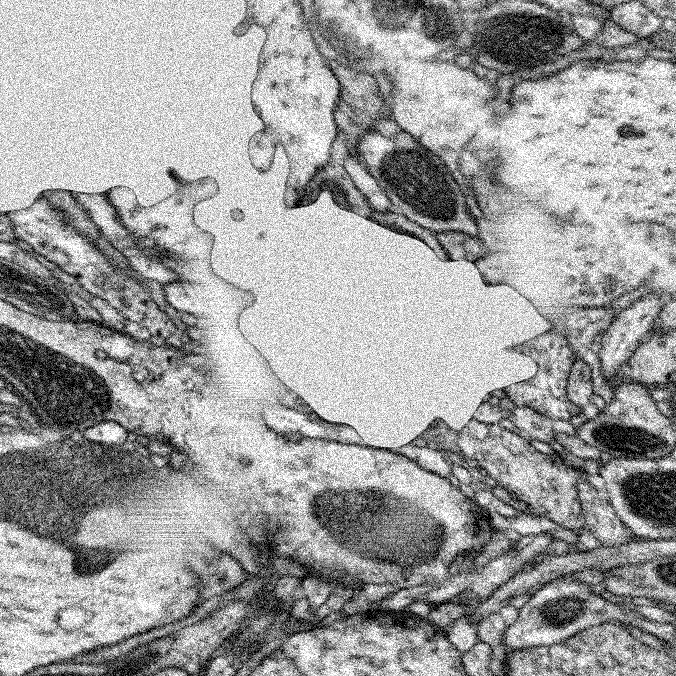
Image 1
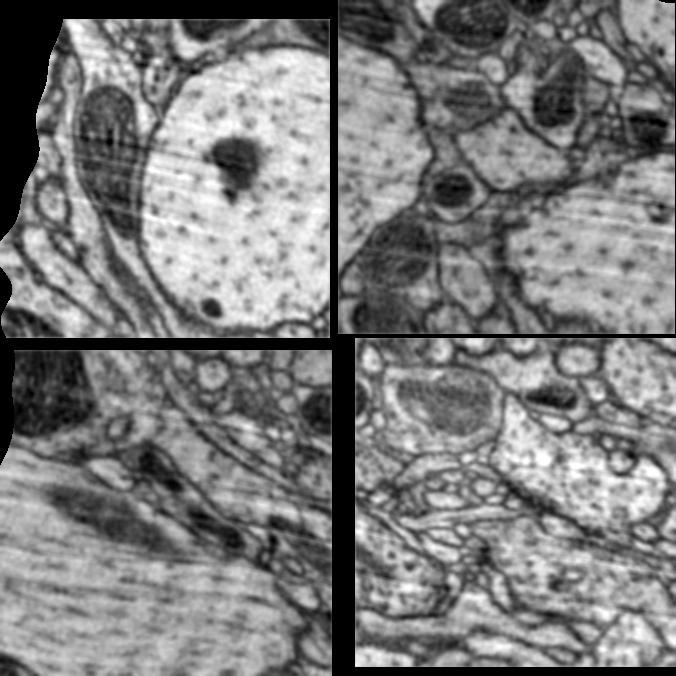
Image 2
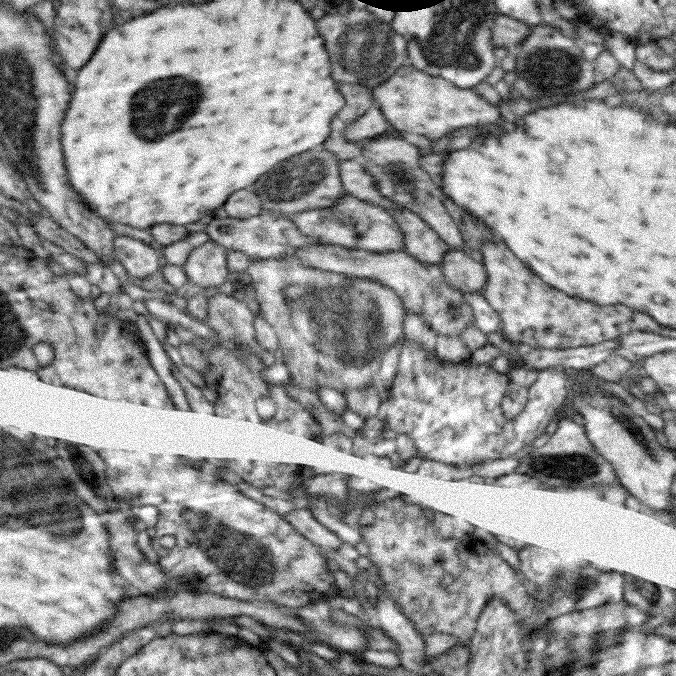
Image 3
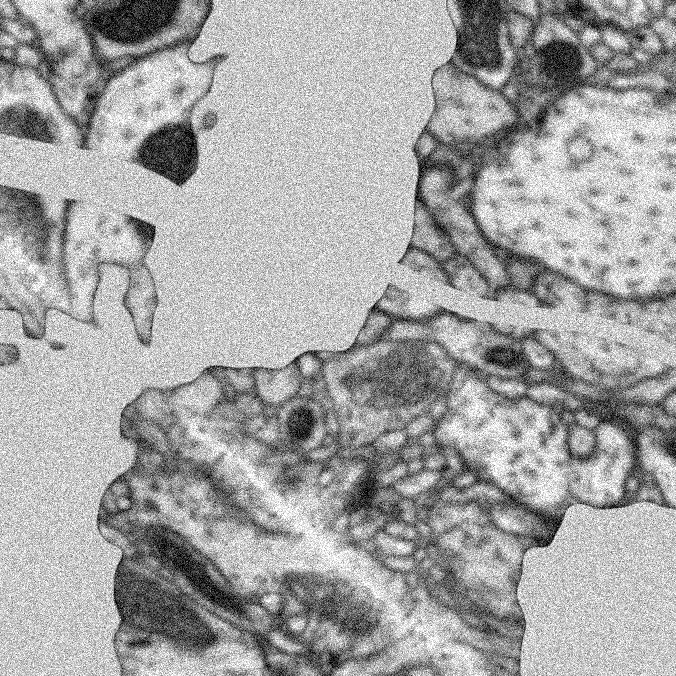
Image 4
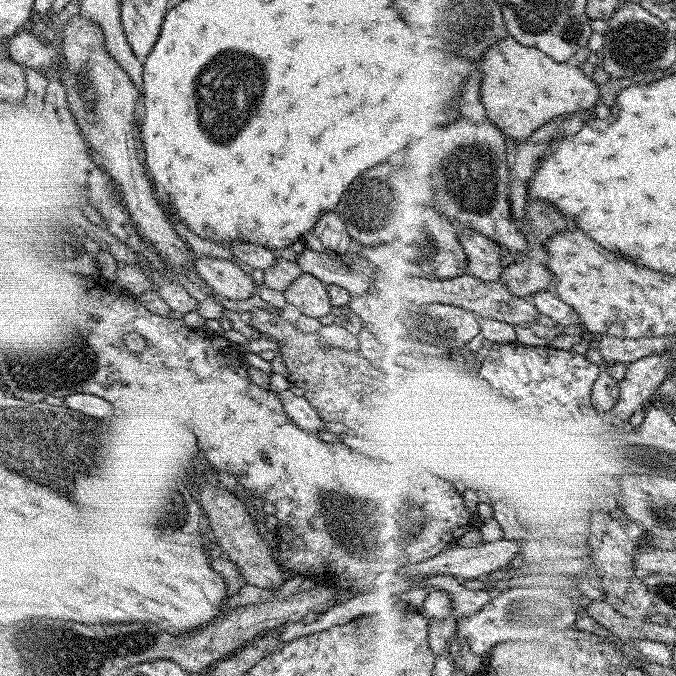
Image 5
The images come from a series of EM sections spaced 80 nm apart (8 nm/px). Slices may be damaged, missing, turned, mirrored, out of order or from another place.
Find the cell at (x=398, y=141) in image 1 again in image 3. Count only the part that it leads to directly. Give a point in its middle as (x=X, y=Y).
(x=391, y=159)

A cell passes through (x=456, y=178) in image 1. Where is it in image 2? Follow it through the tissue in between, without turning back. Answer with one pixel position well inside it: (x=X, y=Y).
(x=503, y=152)

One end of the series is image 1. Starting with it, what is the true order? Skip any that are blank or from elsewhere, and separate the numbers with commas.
1, 5, 3, 4, 2

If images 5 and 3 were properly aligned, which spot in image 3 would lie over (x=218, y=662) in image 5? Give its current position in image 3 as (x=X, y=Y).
(x=93, y=656)

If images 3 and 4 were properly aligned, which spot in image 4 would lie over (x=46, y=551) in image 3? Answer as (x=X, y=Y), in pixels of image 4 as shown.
(x=188, y=666)

